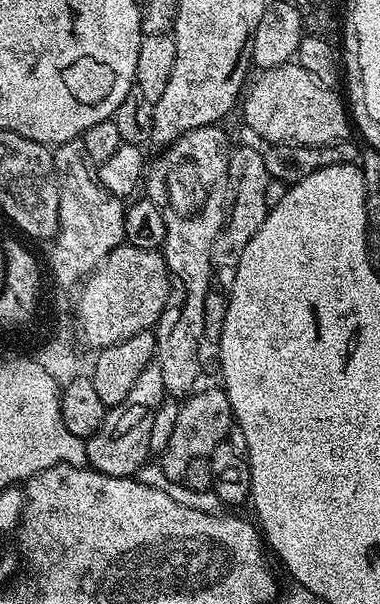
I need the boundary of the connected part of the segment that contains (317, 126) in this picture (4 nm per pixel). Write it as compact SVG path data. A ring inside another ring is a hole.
M296 62L266 68L257 81L248 85L243 96L245 124L257 136L270 144L302 144L323 146L350 139L351 116L345 113L345 104L328 84L321 84Z

